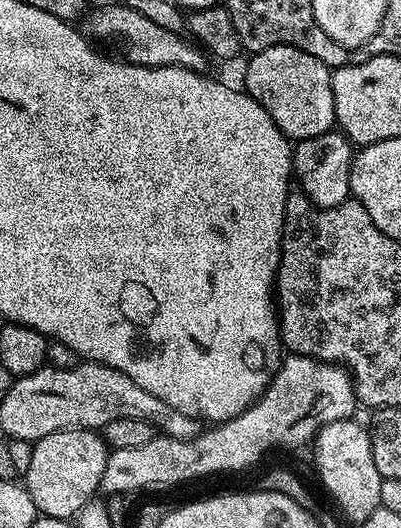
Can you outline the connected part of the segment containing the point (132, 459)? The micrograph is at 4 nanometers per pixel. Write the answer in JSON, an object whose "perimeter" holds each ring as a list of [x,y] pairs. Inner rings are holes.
{"perimeter":[[[311,357],[286,358],[280,362],[278,373],[272,374],[261,397],[238,417],[214,424],[190,441],[154,435],[143,447],[112,450],[101,489],[112,494],[144,485],[181,485],[212,473],[237,473],[251,468],[272,445],[312,442],[318,429],[354,416],[353,408],[358,408],[359,402],[353,392],[353,378],[342,366]]]}

